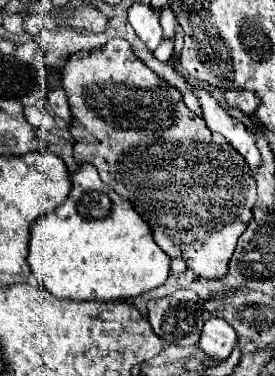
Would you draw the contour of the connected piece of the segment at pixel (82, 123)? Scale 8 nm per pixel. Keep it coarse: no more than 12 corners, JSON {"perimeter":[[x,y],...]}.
{"perimeter":[[126,40],[62,66],[74,160],[222,278],[256,182]]}

